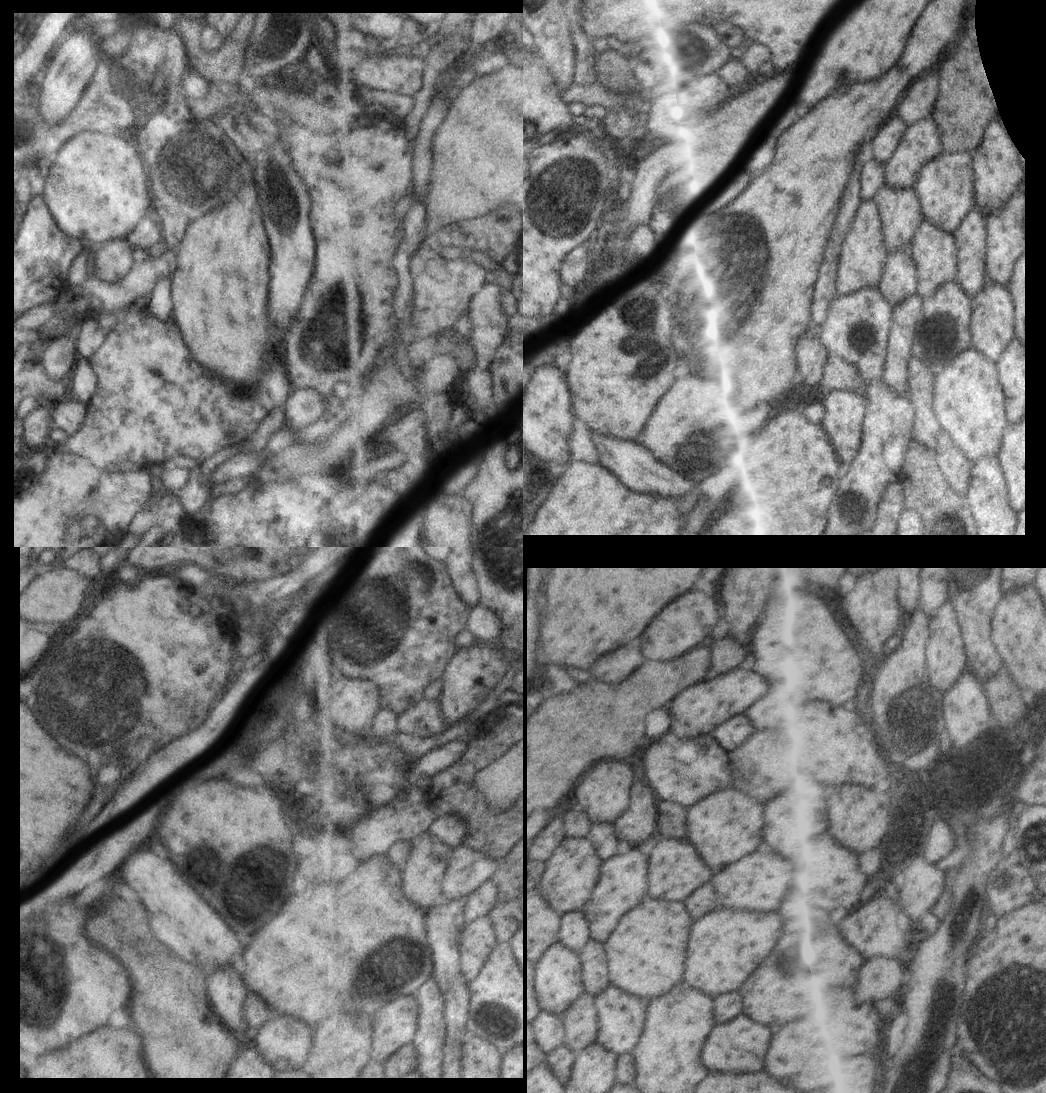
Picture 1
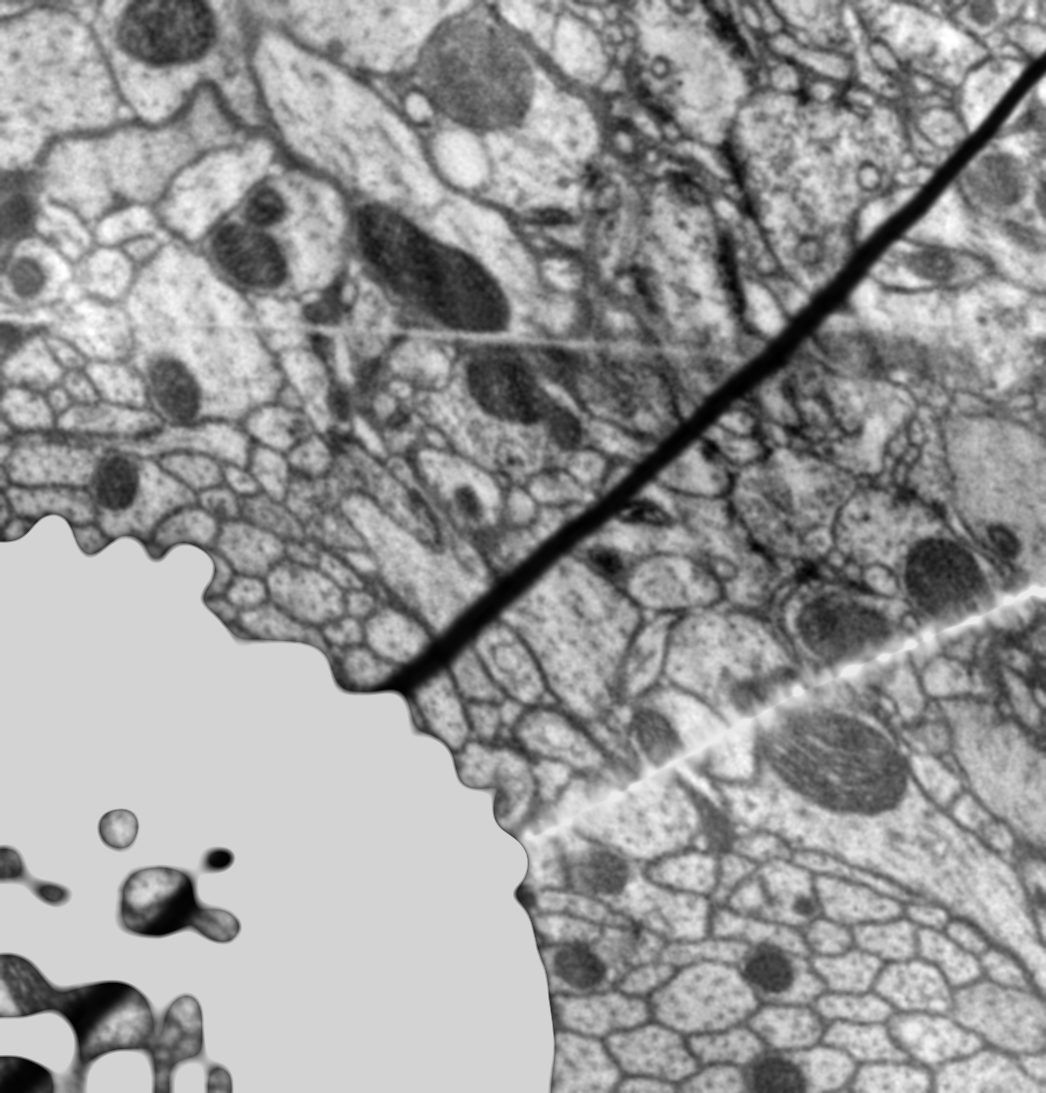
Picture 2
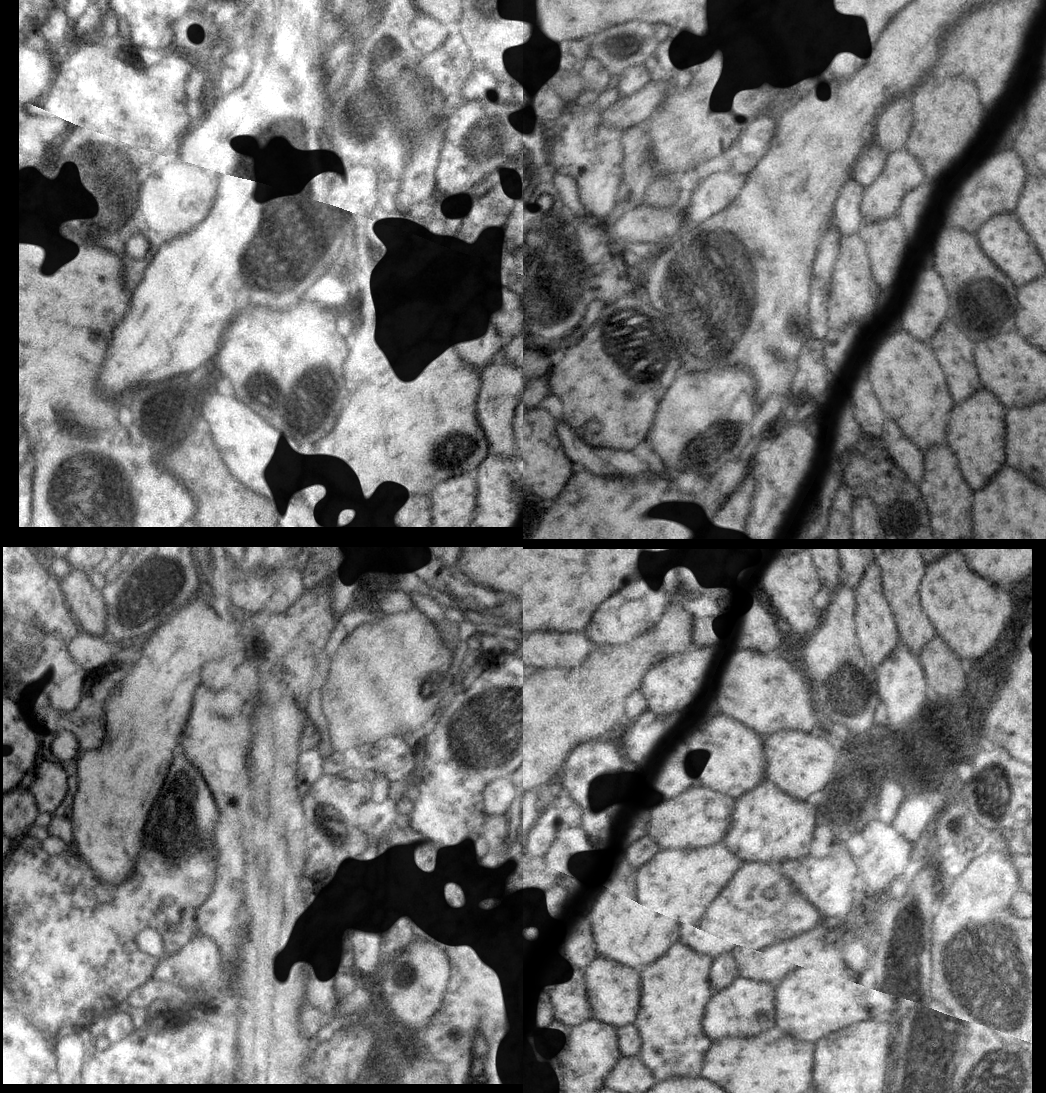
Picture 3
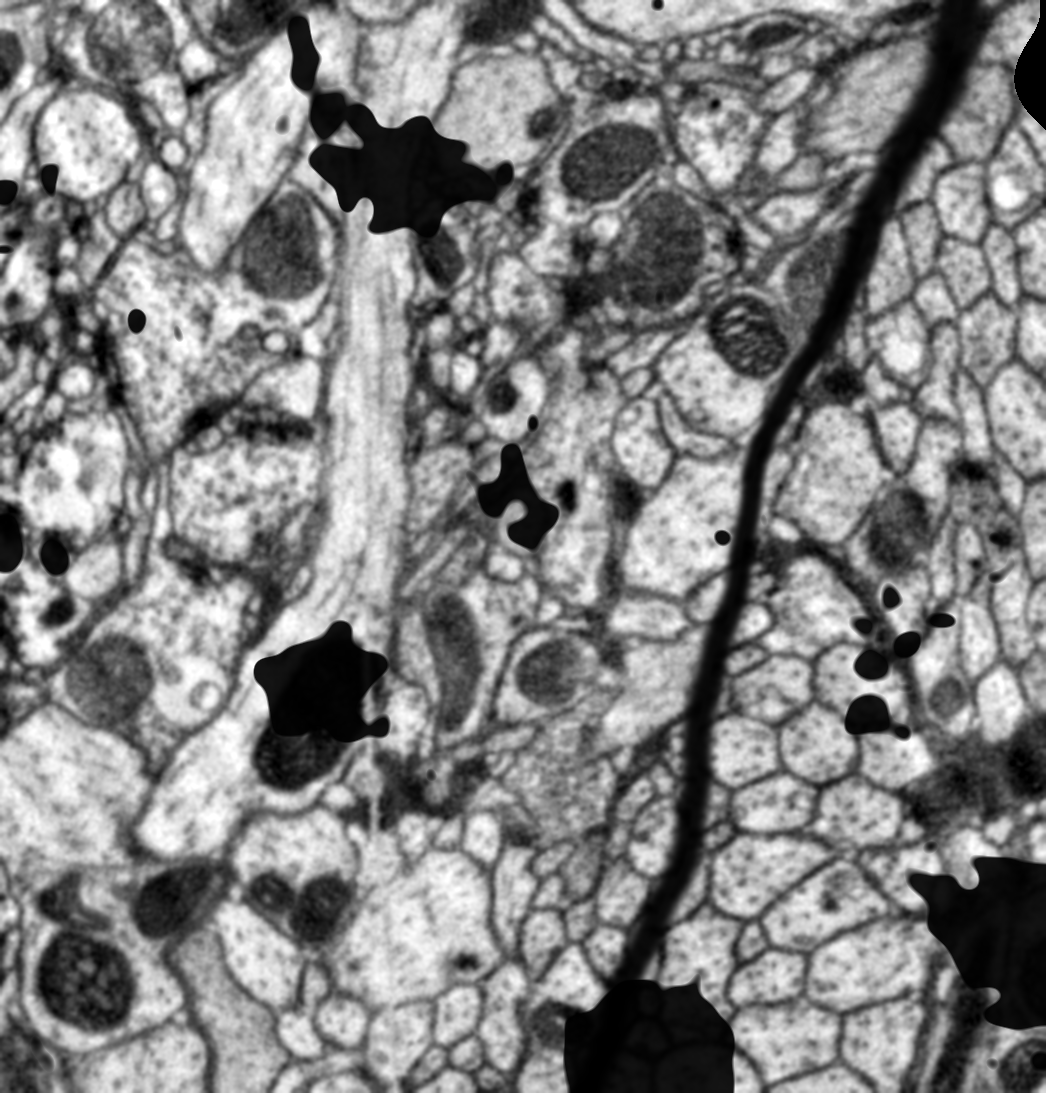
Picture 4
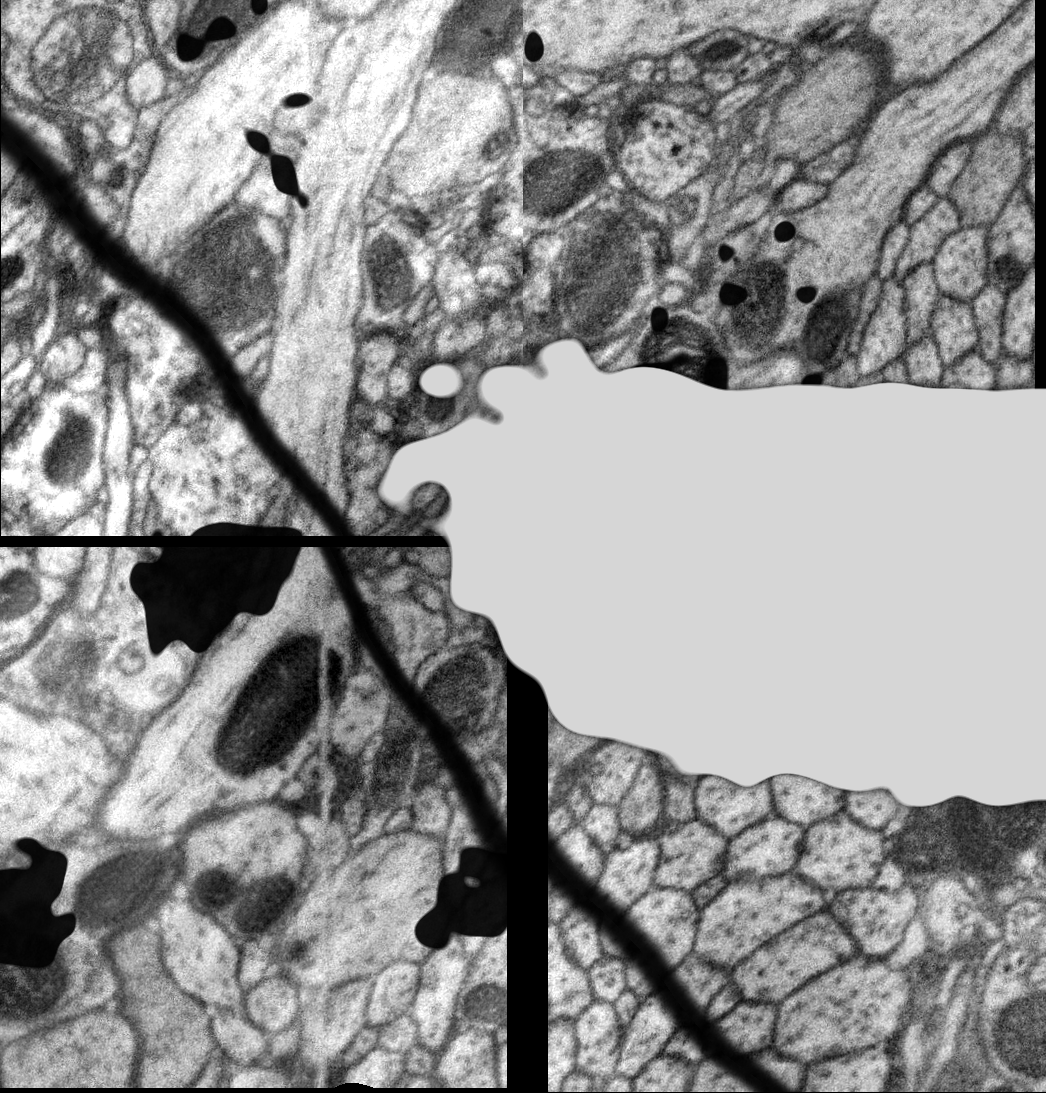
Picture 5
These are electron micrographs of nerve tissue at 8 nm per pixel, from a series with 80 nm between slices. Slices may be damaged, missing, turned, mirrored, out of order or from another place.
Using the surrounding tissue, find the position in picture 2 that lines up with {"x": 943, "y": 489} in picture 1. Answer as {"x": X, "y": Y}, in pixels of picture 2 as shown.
{"x": 629, "y": 967}

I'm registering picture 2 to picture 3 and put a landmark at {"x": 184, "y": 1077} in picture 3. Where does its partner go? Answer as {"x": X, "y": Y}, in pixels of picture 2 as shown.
{"x": 666, "y": 263}

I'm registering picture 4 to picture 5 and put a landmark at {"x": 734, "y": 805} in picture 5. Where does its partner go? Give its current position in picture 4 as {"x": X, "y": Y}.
{"x": 738, "y": 755}

